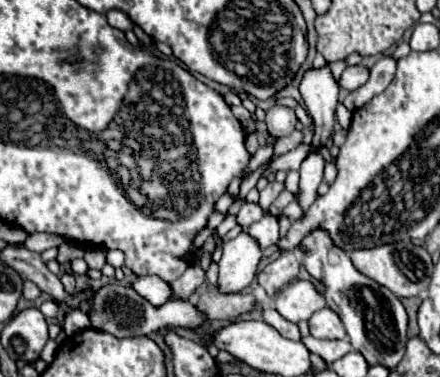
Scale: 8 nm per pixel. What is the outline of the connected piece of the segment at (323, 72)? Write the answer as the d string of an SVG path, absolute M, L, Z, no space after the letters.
M329 67L319 69L307 69L303 73L301 85L299 85L301 97L305 101L305 107L309 115L313 117L315 133L313 133L313 147L325 145L329 141L329 133L335 121L335 107L337 107L337 93L339 85L331 73Z

